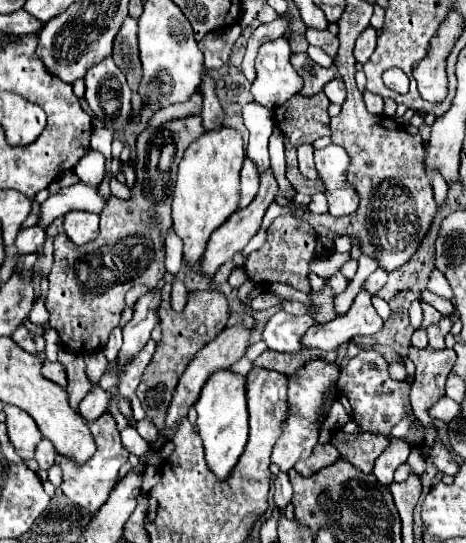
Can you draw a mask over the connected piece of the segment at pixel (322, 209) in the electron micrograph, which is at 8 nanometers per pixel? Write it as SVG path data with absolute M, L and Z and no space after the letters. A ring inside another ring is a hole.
M317 193L313 195L310 204L308 205L309 210L314 214L326 214L328 213L328 202L324 193Z

